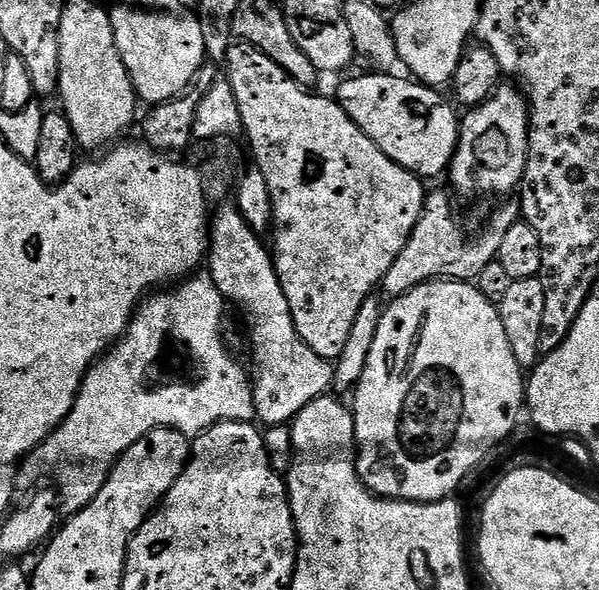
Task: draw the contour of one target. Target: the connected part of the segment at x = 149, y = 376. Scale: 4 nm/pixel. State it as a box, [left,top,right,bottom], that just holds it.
[22,273,256,513]

